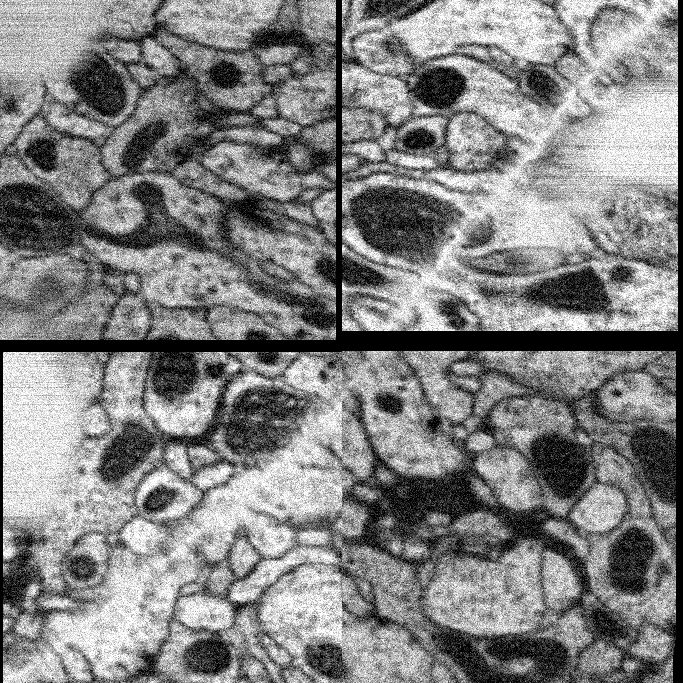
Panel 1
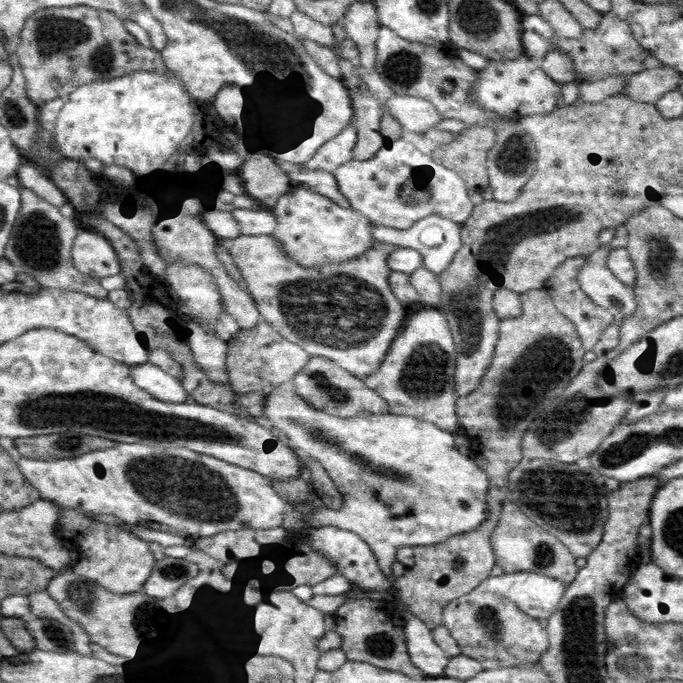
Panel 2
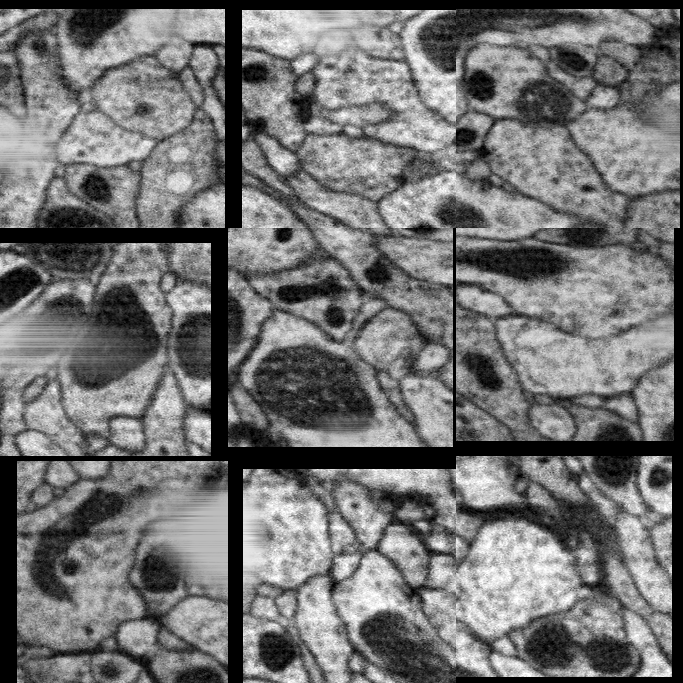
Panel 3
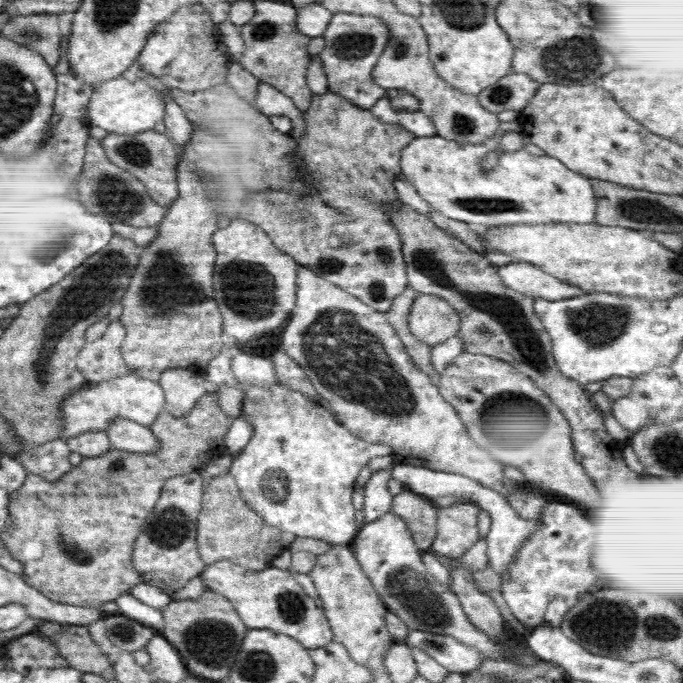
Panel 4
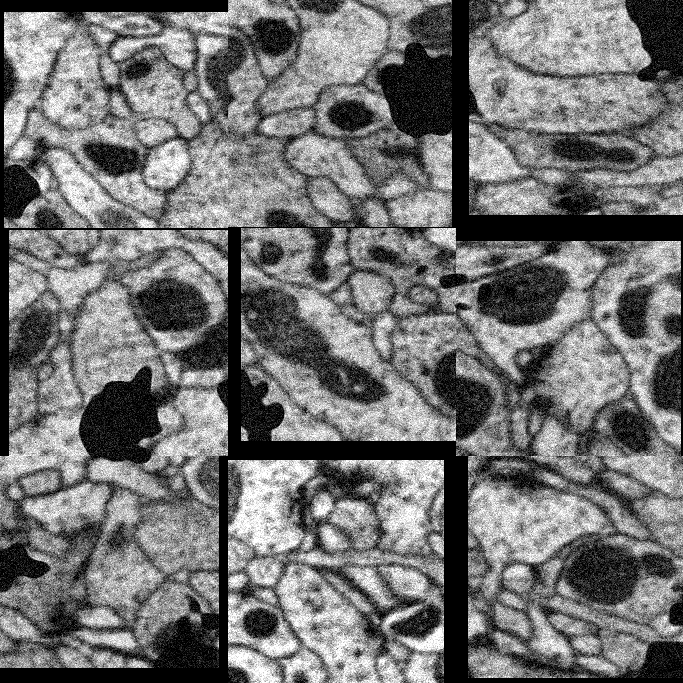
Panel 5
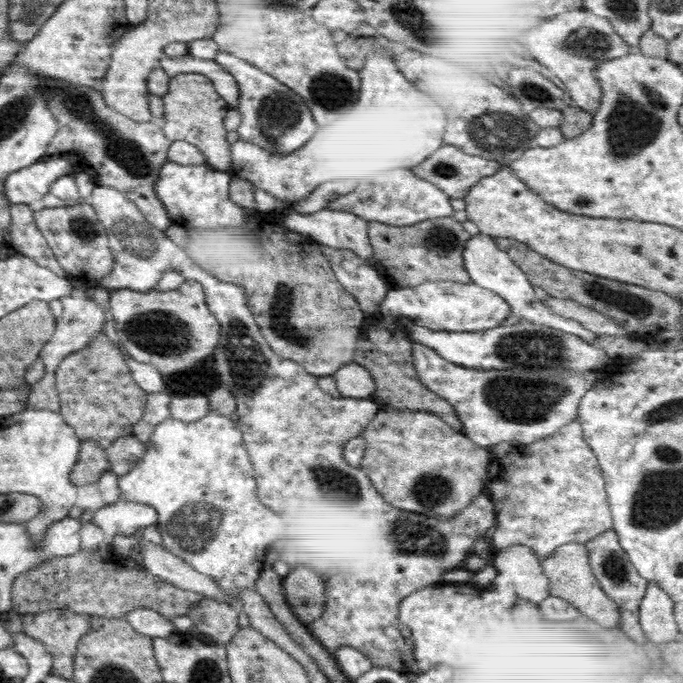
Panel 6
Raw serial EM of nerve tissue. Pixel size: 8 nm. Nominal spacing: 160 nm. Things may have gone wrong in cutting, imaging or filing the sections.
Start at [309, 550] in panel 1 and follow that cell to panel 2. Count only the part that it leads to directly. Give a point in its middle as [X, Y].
[337, 150]

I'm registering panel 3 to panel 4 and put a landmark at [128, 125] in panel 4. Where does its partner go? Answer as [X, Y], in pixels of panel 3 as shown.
[91, 169]

